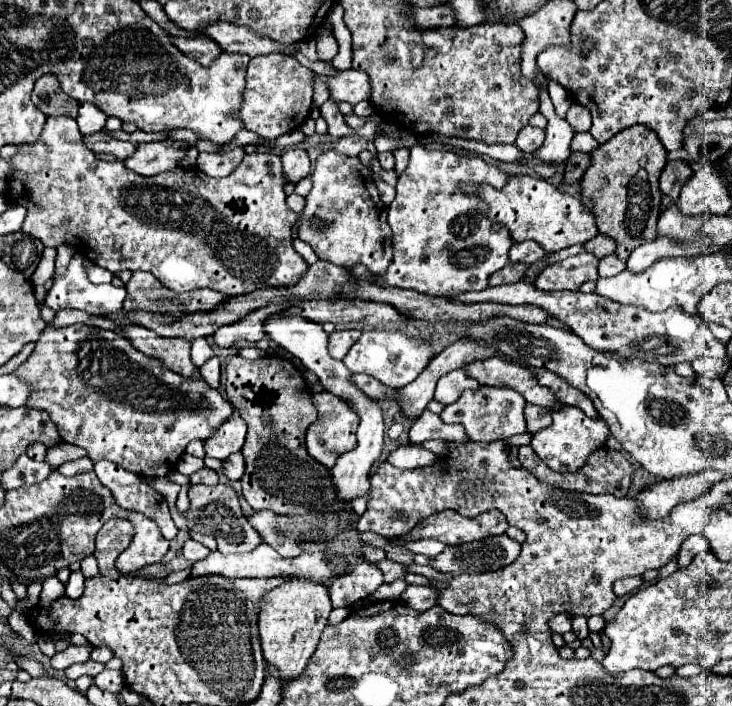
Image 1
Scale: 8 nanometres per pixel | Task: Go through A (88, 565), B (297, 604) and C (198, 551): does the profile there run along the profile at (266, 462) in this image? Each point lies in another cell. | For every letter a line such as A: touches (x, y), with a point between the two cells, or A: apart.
A: apart
B: apart
C: apart

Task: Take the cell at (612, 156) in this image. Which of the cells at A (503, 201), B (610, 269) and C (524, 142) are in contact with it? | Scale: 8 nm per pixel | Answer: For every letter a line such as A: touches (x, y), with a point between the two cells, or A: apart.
A: touches (591, 213)
B: touches (618, 257)
C: apart

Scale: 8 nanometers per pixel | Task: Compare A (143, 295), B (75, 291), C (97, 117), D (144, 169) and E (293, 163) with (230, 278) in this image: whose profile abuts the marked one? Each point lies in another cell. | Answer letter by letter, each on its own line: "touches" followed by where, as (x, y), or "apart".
A: touches (184, 291)
B: touches (82, 255)
C: touches (78, 127)
D: touches (146, 175)
E: touches (282, 170)

